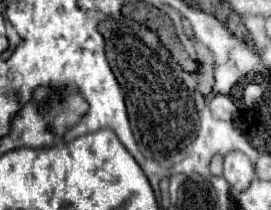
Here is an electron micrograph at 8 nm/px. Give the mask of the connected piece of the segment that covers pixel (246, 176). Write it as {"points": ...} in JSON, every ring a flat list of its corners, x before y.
{"points":[[232,151,224,157,224,179,230,183,230,187,236,193,242,193,250,187,250,183,254,181,254,165,252,161,240,153,240,151]]}

